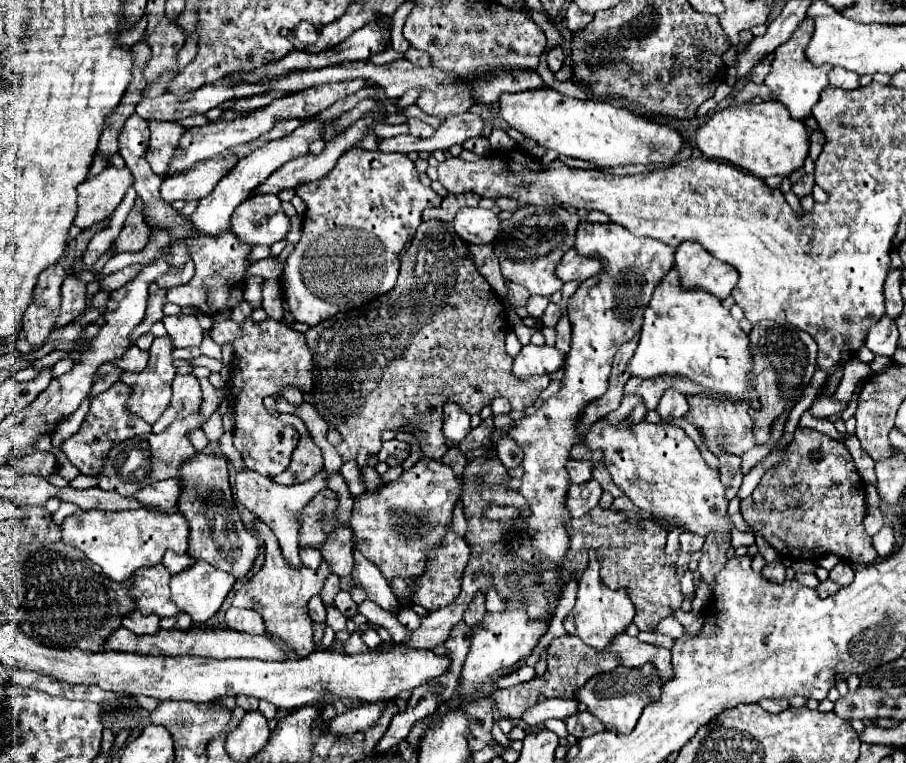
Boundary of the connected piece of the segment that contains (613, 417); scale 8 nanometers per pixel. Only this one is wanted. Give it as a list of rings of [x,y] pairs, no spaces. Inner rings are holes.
[[[628,394],[628,396],[622,398],[620,408],[608,416],[608,420],[610,420],[610,424],[618,424],[618,422],[622,422],[622,420],[628,420],[628,422],[638,424],[638,422],[644,420],[646,412],[648,412],[648,408],[646,408],[642,396],[638,396],[638,394]]]

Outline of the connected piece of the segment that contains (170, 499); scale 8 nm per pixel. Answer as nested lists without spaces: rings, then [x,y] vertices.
[[[168,478],[168,480],[156,482],[156,484],[140,490],[140,492],[136,494],[136,498],[138,498],[142,504],[148,504],[148,506],[172,508],[172,506],[176,506],[176,502],[178,502],[178,498],[180,498],[180,492],[182,492],[182,482],[180,482],[180,478]]]

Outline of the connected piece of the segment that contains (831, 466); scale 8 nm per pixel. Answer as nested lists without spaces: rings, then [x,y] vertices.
[[[796,428],[782,462],[770,468],[754,492],[740,502],[740,512],[780,556],[792,562],[818,562],[822,556],[836,554],[854,564],[870,564],[878,554],[862,526],[866,506],[860,482],[844,444],[818,430]]]

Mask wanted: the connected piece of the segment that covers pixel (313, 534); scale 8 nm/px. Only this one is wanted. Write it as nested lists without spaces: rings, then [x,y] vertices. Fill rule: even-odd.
[[[330,488],[320,490],[310,504],[300,512],[300,530],[298,530],[298,546],[300,548],[316,548],[328,540],[330,532],[338,526],[334,512],[338,508],[338,494]]]

